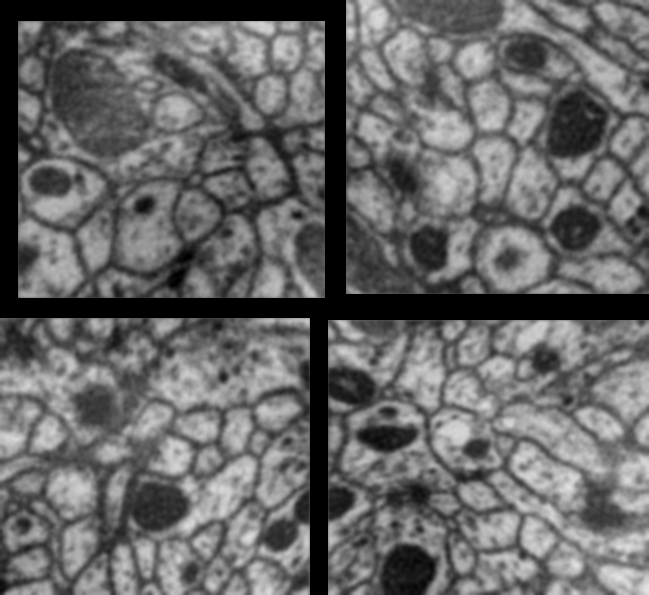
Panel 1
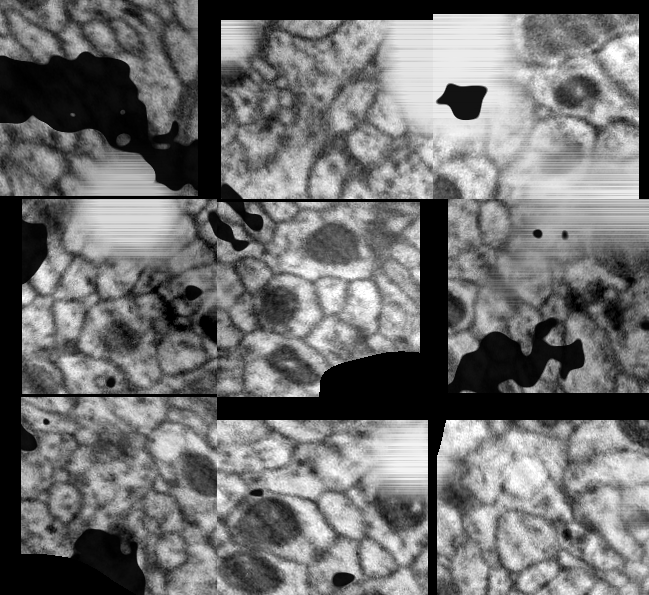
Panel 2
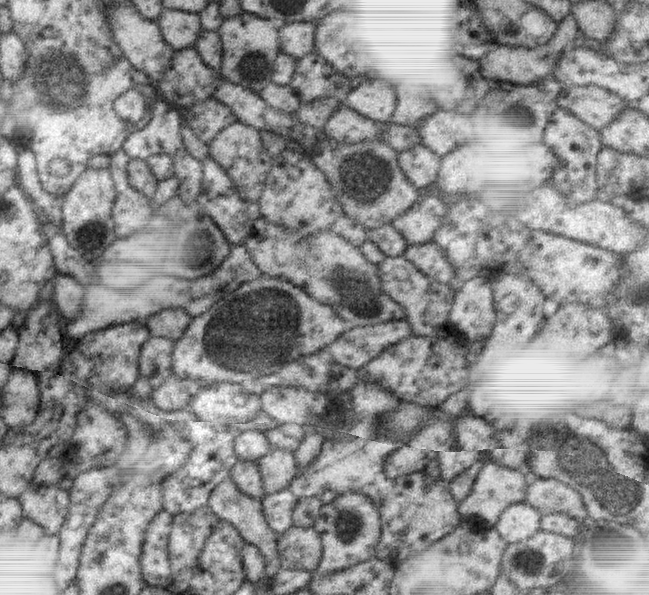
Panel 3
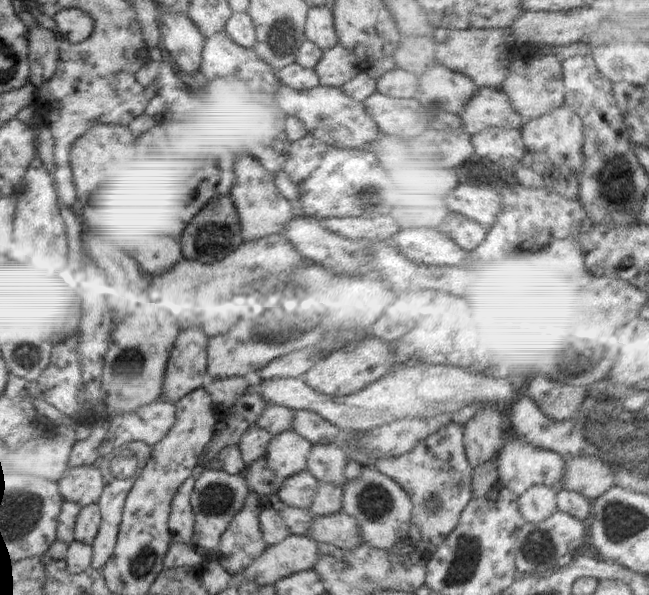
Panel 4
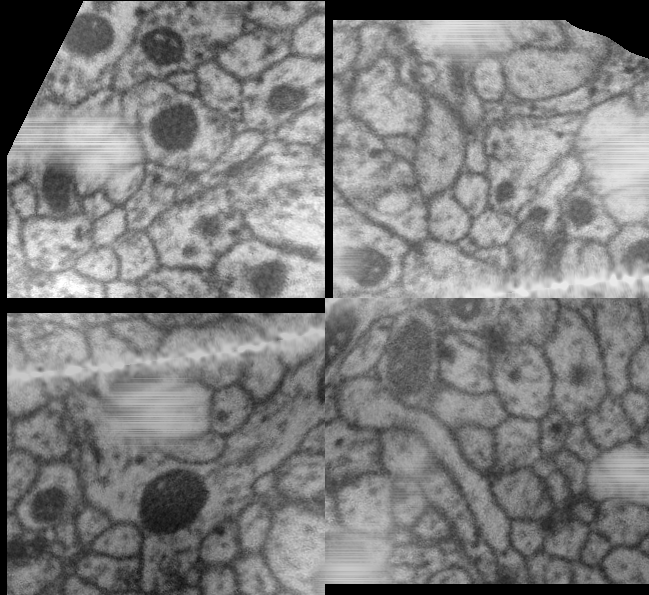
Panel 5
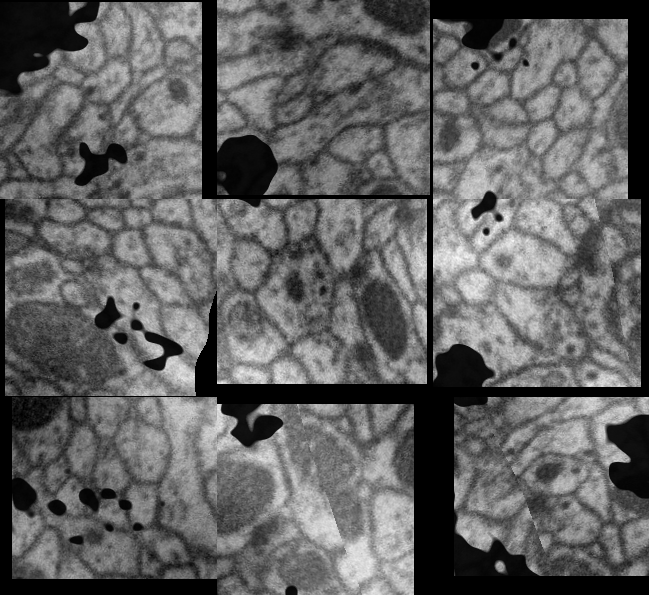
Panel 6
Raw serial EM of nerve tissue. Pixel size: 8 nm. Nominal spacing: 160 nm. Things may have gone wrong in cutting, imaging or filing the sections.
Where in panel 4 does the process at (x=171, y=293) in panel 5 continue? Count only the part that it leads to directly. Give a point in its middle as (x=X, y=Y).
(x=297, y=494)

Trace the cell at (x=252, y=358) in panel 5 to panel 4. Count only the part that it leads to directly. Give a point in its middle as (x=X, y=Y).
(x=288, y=454)

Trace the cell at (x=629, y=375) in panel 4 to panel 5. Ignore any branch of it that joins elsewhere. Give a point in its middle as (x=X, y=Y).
(x=488, y=80)

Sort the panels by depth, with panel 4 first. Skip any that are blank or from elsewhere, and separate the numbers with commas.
4, 3, 6, 2, 1, 5

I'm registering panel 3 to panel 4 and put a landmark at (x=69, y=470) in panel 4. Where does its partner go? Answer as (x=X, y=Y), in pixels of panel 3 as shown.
(x=27, y=497)

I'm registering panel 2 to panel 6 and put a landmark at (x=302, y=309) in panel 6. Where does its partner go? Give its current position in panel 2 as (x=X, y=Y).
(x=409, y=512)

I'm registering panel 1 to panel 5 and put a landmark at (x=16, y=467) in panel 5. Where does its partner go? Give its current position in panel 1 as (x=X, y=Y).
(x=45, y=560)

